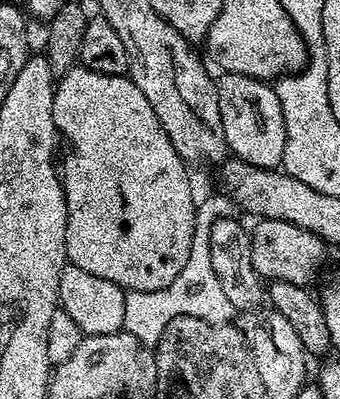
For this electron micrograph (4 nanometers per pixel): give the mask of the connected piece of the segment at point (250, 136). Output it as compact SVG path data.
M224 72L219 76L221 77L220 83L217 81L214 86L214 97L221 114L221 128L219 133L228 141L229 148L237 154L233 155L239 161L250 165L269 168L279 167L283 160L285 134L282 108L279 107L279 100L275 89L263 81L248 78L244 74Z

